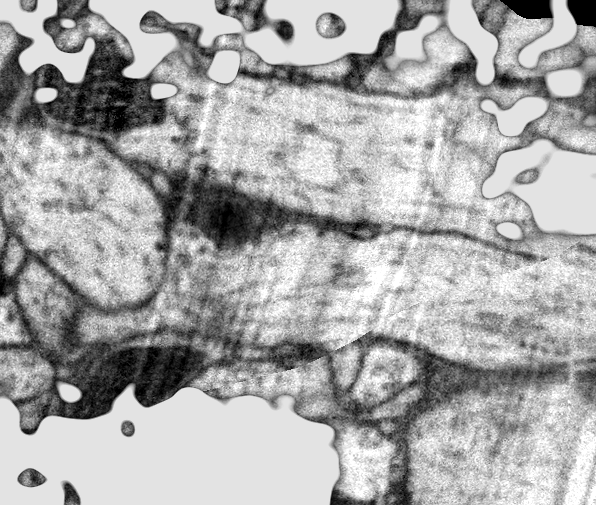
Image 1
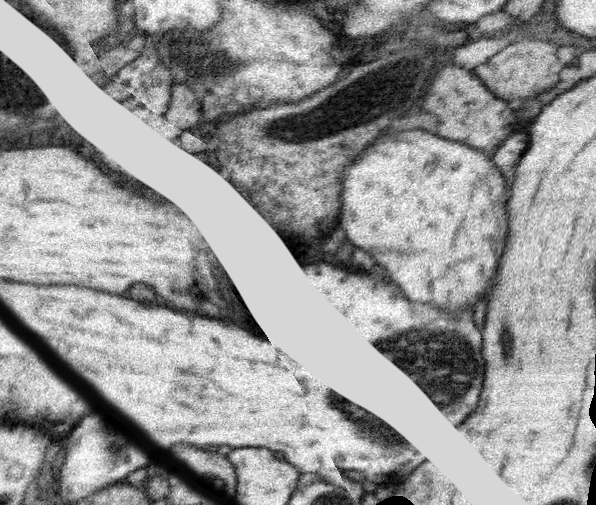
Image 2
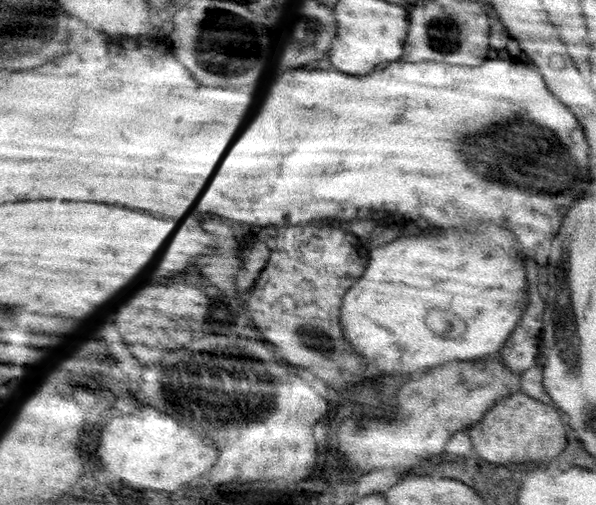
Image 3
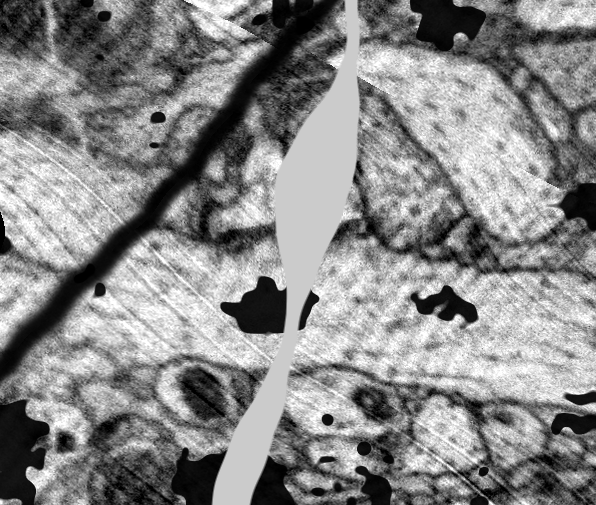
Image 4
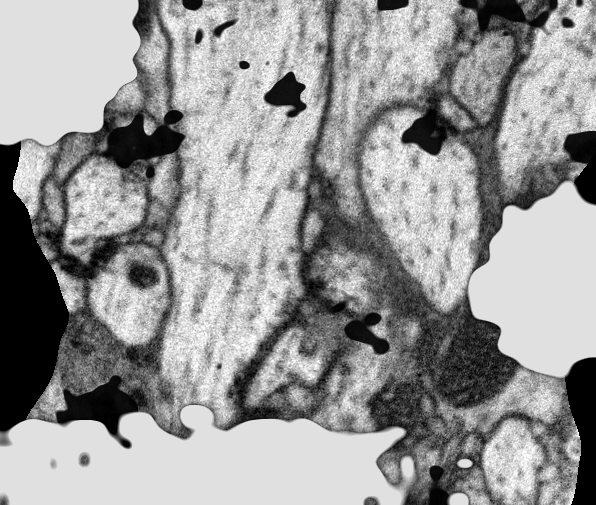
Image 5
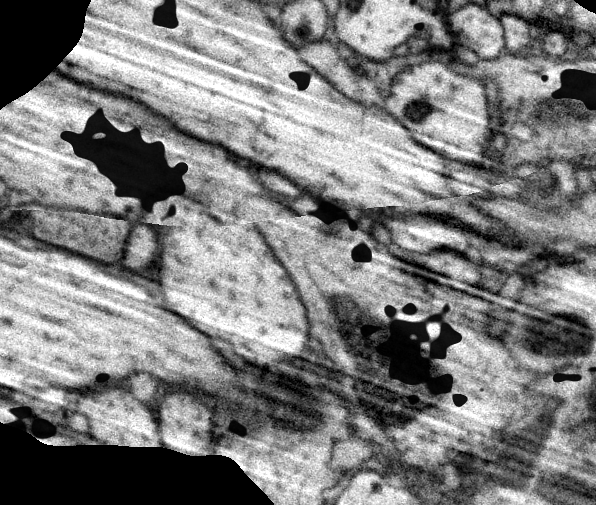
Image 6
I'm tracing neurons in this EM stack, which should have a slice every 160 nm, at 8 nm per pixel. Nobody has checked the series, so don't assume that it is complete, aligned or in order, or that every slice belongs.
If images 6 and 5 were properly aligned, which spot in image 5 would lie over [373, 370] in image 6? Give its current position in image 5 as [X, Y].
[415, 395]

